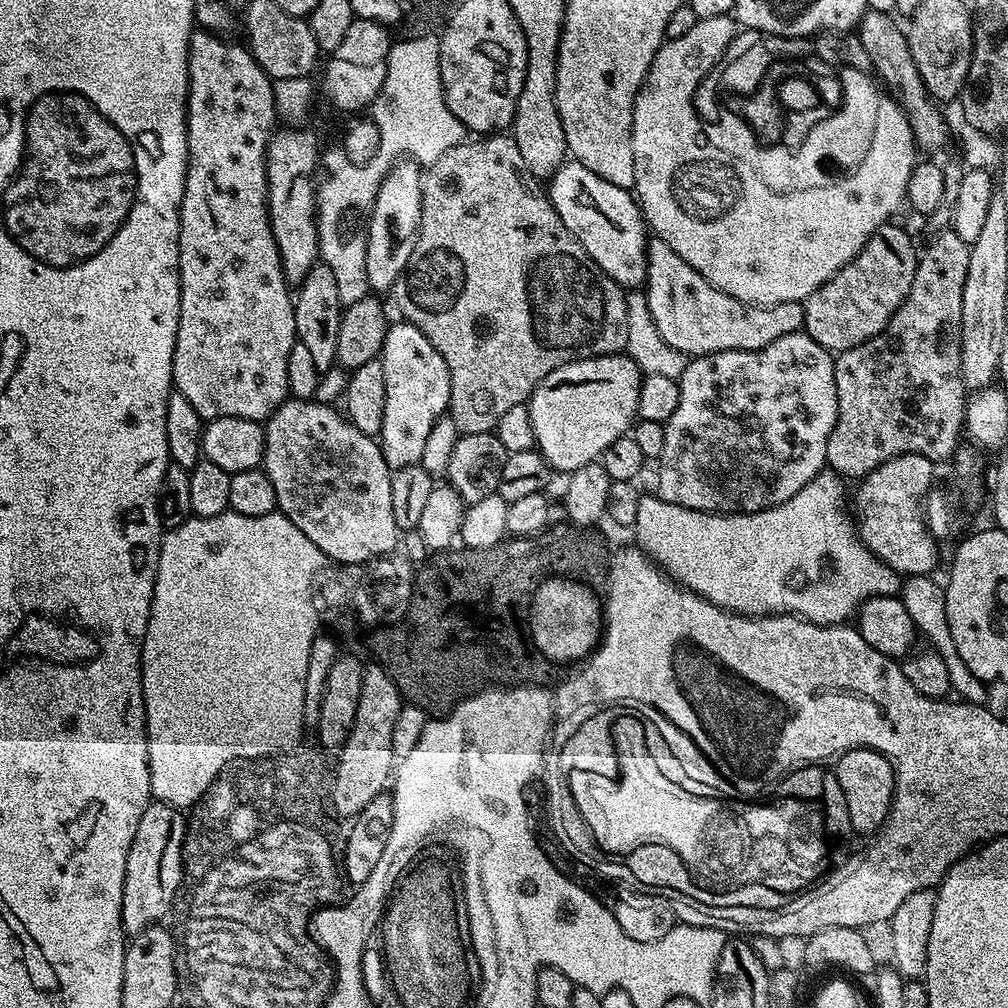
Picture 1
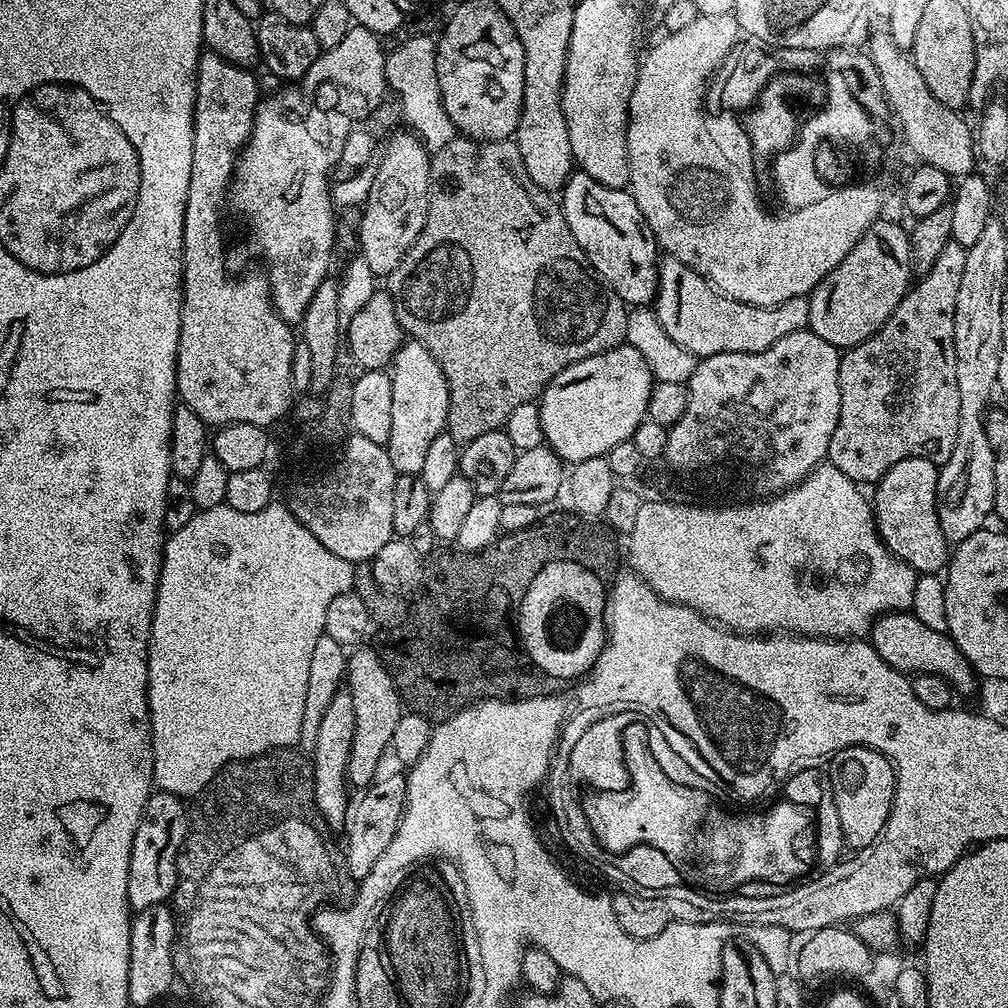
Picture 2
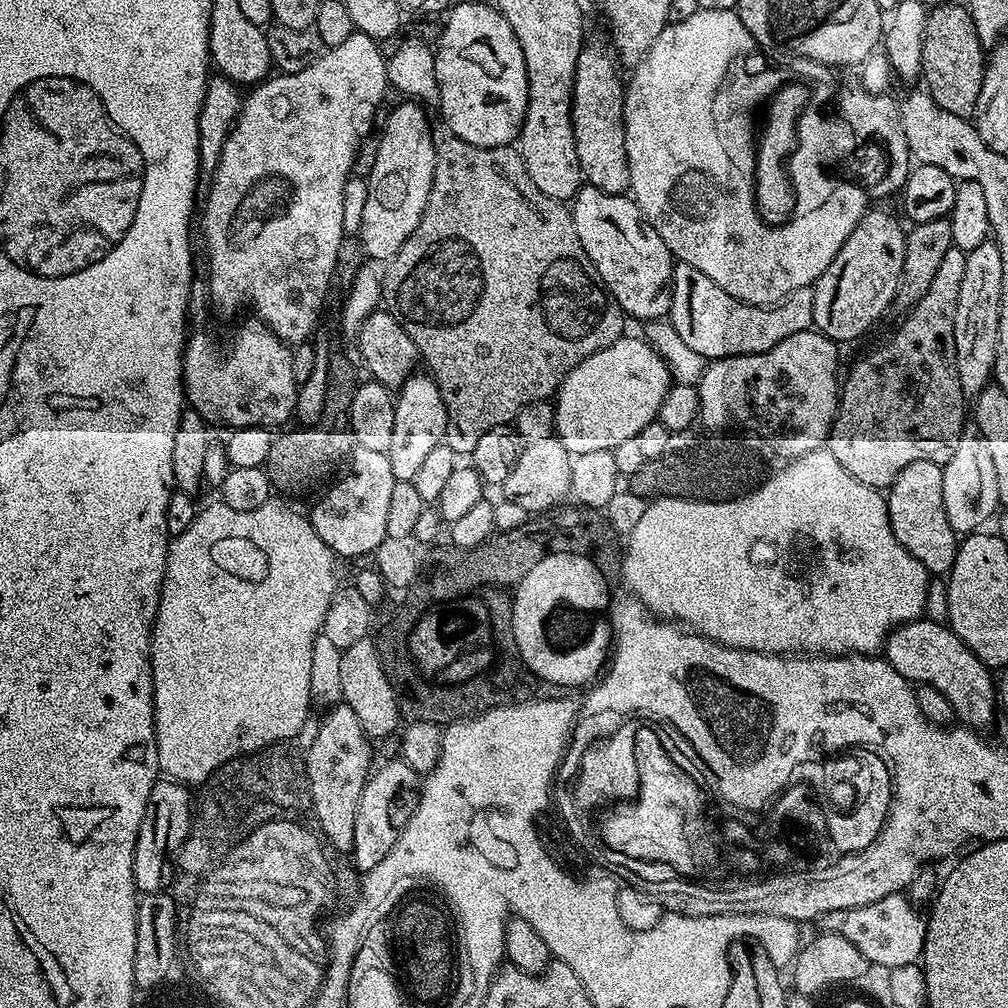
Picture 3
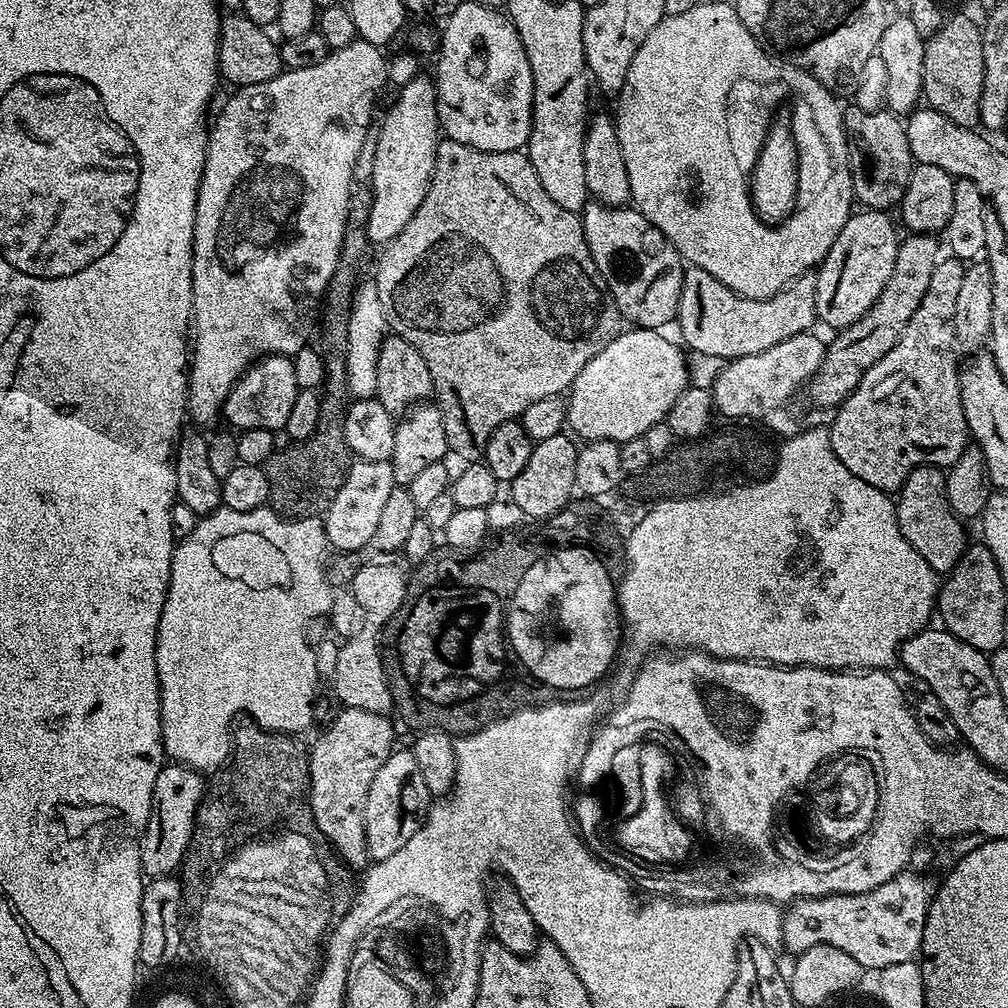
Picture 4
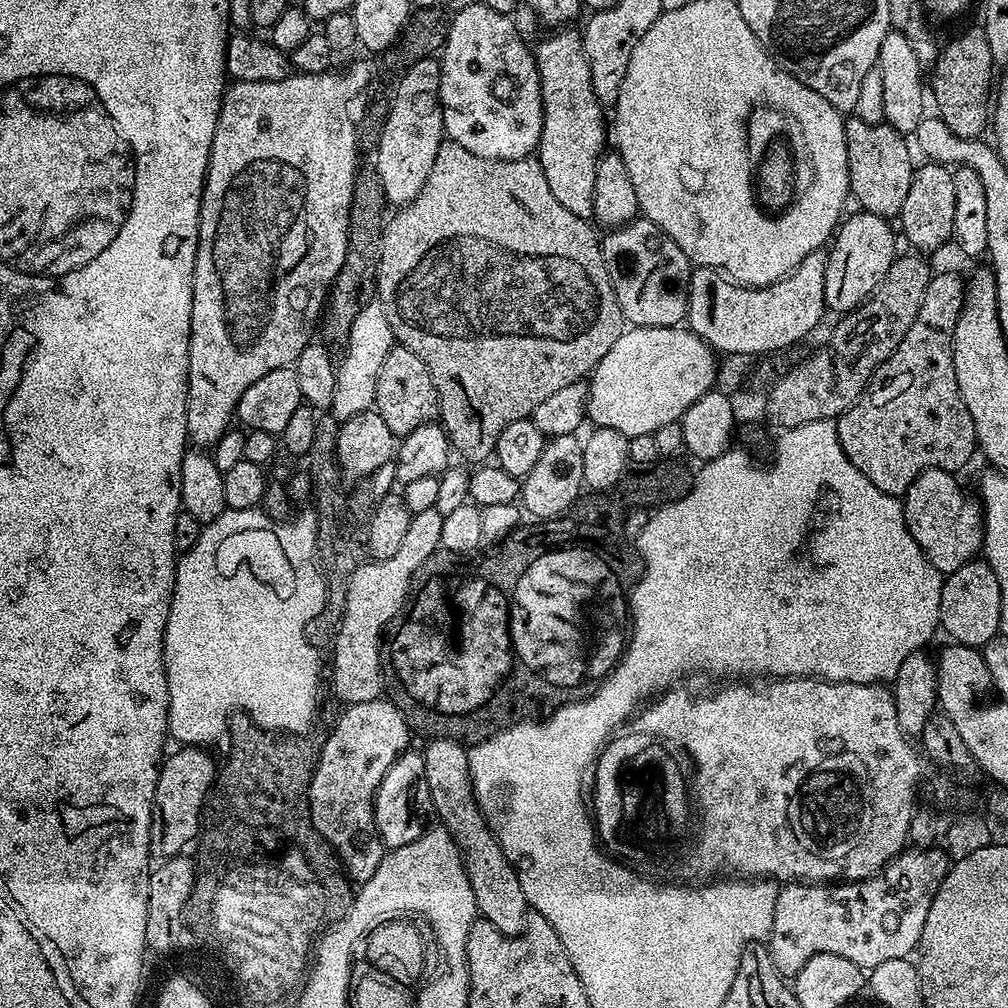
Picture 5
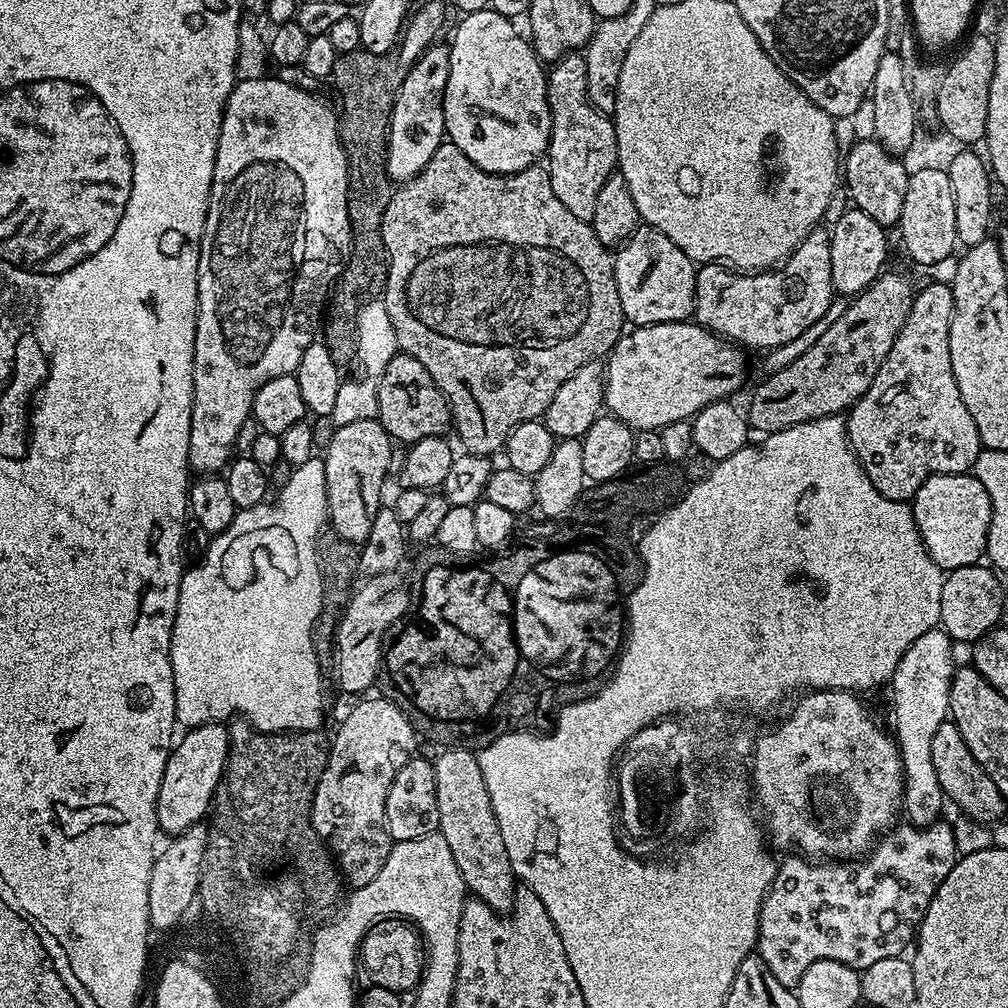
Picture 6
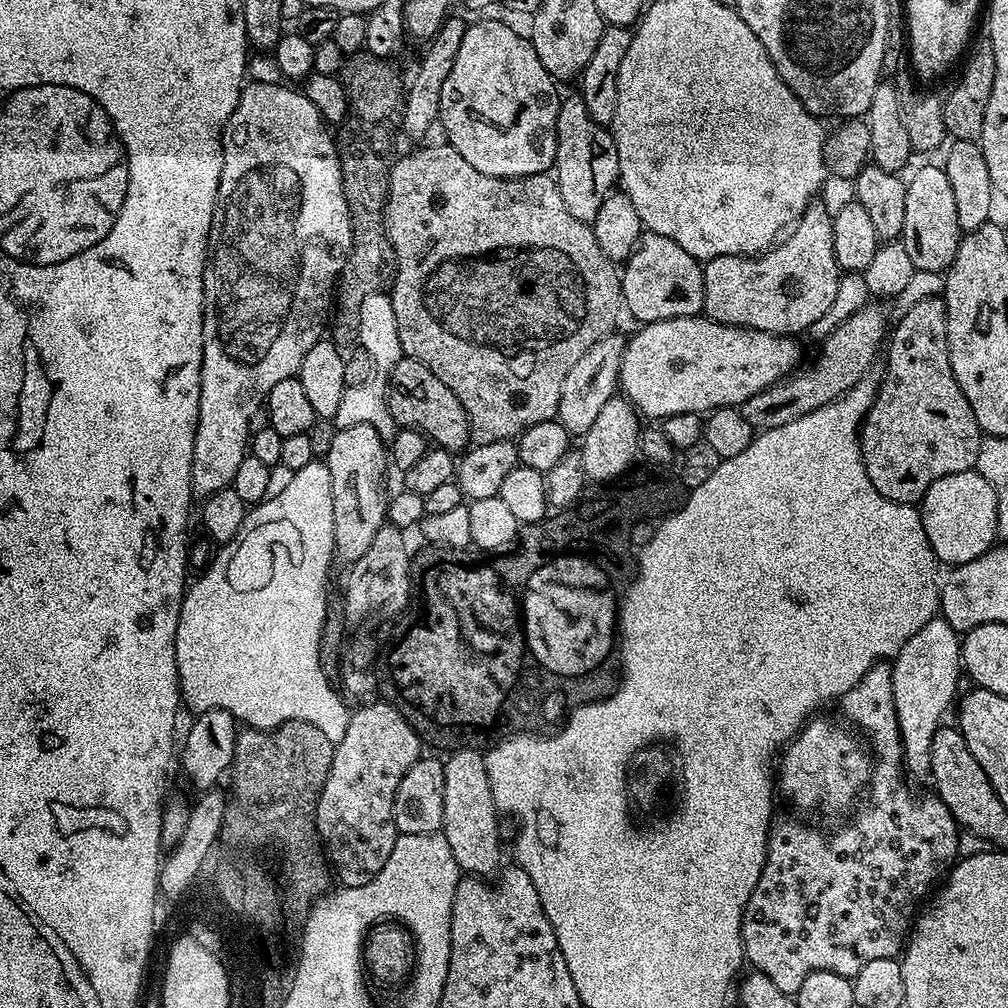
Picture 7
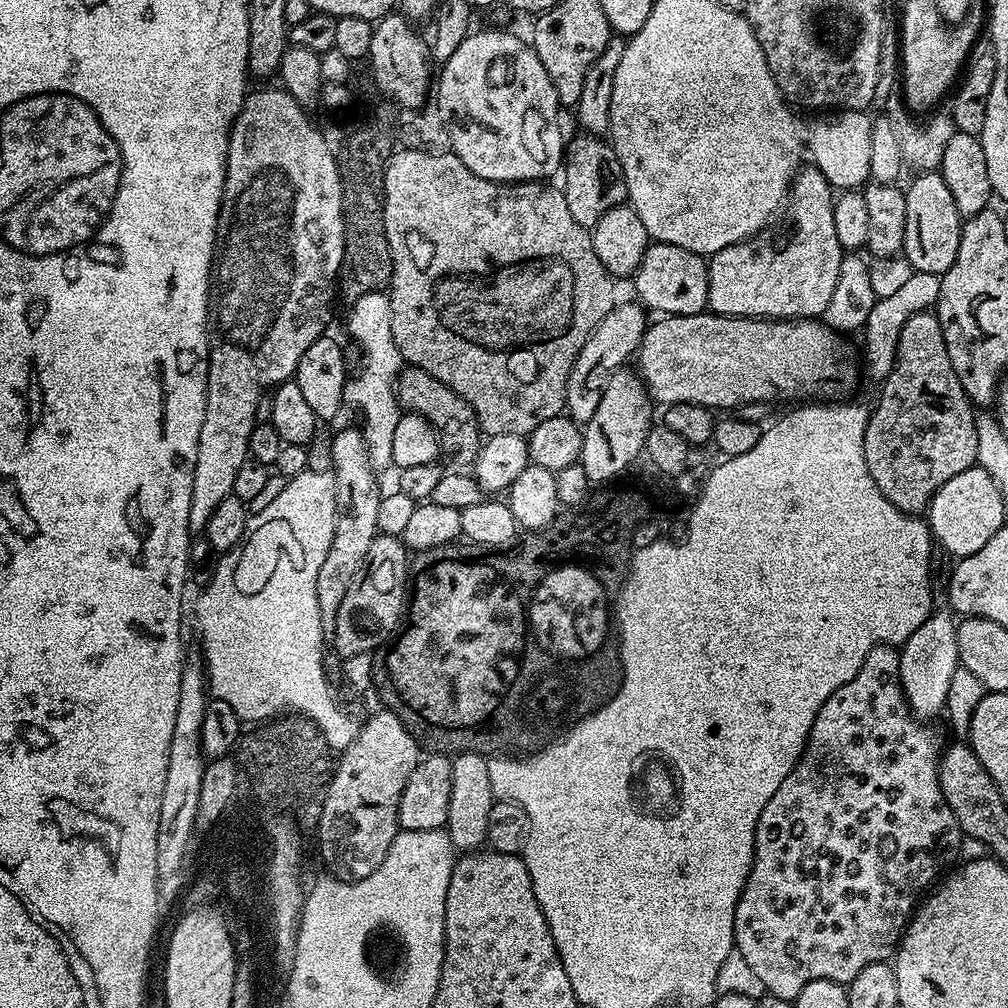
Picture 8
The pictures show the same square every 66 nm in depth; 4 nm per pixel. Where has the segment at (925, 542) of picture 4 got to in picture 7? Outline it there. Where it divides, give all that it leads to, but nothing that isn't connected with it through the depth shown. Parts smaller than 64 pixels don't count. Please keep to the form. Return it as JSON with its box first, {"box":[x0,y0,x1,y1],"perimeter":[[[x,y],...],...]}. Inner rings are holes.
{"box":[918,471,998,565],"perimeter":[[[978,471],[938,478],[938,482],[926,490],[918,507],[922,526],[926,526],[926,538],[930,538],[930,546],[941,565],[965,564],[997,543],[998,494],[994,494],[994,486],[990,486]]]}

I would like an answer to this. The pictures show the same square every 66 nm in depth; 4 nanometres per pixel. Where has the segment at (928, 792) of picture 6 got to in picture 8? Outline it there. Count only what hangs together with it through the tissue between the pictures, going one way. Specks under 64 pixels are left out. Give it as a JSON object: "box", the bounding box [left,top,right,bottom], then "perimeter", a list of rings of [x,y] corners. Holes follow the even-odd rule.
{"box":[899,612,959,720],"perimeter":[[[938,612],[932,613],[932,615],[928,618],[928,620],[923,624],[922,628],[919,628],[910,636],[910,638],[907,639],[907,642],[905,644],[901,645],[901,648],[899,649],[899,678],[900,678],[900,684],[903,686],[903,692],[904,696],[907,698],[908,707],[912,710],[912,713],[914,716],[918,717],[922,720],[928,720],[930,716],[936,715],[939,711],[940,713],[943,711],[945,700],[946,700],[946,694],[949,693],[950,688],[950,679],[952,676],[954,676],[955,672],[959,668],[959,660],[957,658],[958,656],[958,650],[957,650],[957,638],[956,638],[956,627],[955,623],[953,621],[947,622],[947,620],[940,616]]]}

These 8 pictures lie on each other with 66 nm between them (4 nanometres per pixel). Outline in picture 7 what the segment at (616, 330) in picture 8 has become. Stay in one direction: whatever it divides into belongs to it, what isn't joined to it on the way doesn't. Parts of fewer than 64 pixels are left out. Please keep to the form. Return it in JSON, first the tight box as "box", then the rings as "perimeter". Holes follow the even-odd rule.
{"box":[556,334,626,437],"perimeter":[[[619,334],[604,336],[594,346],[590,346],[590,350],[586,350],[586,354],[582,354],[582,358],[578,358],[578,363],[570,369],[570,374],[566,374],[566,382],[562,382],[562,398],[558,398],[556,419],[573,437],[583,437],[584,433],[590,430],[590,426],[594,426],[594,418],[598,418],[602,406],[606,406],[606,402],[617,395],[620,363],[622,362],[625,343],[626,340],[623,335],[621,337]]]}

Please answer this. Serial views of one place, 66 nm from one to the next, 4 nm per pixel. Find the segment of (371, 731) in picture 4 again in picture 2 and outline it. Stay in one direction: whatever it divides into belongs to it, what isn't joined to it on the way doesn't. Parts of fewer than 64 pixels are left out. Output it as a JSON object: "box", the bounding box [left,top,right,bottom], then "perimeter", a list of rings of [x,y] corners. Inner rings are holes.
{"box":[310,690,354,830],"perimeter":[[[339,690],[334,694],[334,698],[330,701],[330,706],[323,715],[322,726],[318,731],[318,742],[310,753],[312,762],[312,773],[314,774],[314,794],[316,795],[316,809],[320,812],[328,827],[332,830],[337,828],[343,829],[346,821],[350,816],[350,800],[348,804],[348,792],[350,793],[350,785],[348,782],[348,759],[350,758],[350,750],[354,742],[354,698],[352,693],[347,690]]]}

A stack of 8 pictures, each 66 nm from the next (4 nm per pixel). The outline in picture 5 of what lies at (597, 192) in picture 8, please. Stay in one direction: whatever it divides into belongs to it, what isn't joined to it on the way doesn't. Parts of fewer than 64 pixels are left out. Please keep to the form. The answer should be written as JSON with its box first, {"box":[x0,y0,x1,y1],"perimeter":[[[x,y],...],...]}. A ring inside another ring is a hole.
{"box":[534,30,606,220],"perimeter":[[[572,30],[549,31],[552,33],[534,48],[544,103],[538,159],[554,198],[558,198],[570,214],[578,214],[578,218],[588,220],[594,206],[594,178],[598,162],[606,151],[606,112],[594,94],[594,82],[590,82],[590,62],[586,62],[583,35],[579,31],[568,31]]]}

